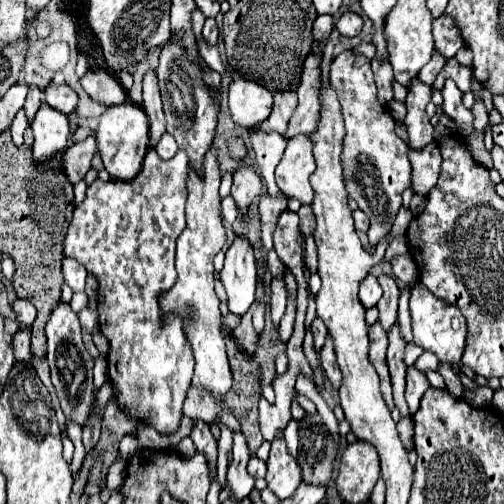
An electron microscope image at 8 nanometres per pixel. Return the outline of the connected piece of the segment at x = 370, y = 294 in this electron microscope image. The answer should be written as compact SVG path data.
M370 274L362 284L360 284L360 302L364 308L372 308L378 304L382 296L382 288L378 284L378 280Z

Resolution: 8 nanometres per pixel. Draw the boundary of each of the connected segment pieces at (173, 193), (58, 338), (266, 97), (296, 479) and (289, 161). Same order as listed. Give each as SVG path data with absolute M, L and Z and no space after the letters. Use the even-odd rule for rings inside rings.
M154 150L144 158L142 170L132 180L96 180L88 186L86 198L76 206L68 236L64 240L64 256L84 264L98 282L98 312L100 312L100 332L108 338L108 380L114 386L114 398L118 408L136 424L148 424L158 430L158 434L174 434L182 420L182 404L190 388L192 378L192 352L188 340L182 332L178 316L168 316L162 320L158 310L158 298L176 282L176 238L186 226L184 204L186 204L186 180L188 180L188 156L184 150L170 160L160 160Z
M60 302L48 324L46 324L46 336L48 336L48 364L52 374L52 384L56 388L56 394L62 404L62 412L68 420L72 420L78 426L86 426L90 414L92 414L92 402L94 402L94 382L92 382L92 356L84 348L82 334L80 334L80 322L78 316L72 312L72 308L64 302Z
M236 78L228 88L232 120L242 128L256 128L272 112L272 92L258 82Z
M284 438L272 442L270 458L268 458L268 474L266 484L268 488L280 498L286 500L294 494L298 484L302 482L302 474L294 458L288 454Z
M306 134L294 136L288 140L286 152L276 166L276 184L288 196L296 198L302 204L312 202L312 188L310 188L310 174L314 172L316 162L312 156L312 146Z

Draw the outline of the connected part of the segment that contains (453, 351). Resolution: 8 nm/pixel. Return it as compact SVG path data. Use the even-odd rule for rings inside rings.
M416 284L410 290L410 314L412 314L412 332L414 332L414 342L422 346L424 350L430 350L438 356L440 362L448 364L458 364L466 346L466 334L468 326L460 310L452 304L446 304L444 300L436 298L428 288L422 284Z

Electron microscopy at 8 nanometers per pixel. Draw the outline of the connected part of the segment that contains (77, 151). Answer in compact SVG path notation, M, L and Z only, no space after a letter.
M94 136L86 138L80 144L72 144L70 148L64 150L62 170L64 170L70 184L78 184L86 176L86 172L90 170L90 160L92 160L94 152L96 152Z

